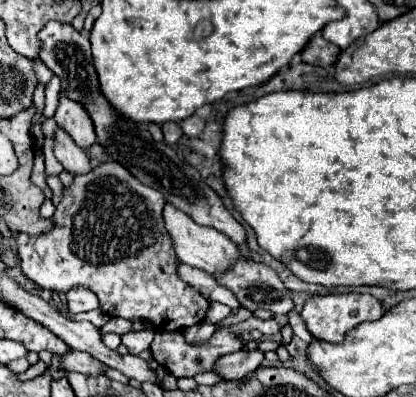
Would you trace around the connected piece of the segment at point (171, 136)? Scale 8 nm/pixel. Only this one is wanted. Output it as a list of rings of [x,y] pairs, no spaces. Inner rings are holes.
[[[177,123],[161,125],[161,129],[163,129],[163,135],[165,135],[165,143],[167,143],[167,145],[175,145],[175,143],[179,143],[179,139],[183,137],[183,129],[181,129]]]

